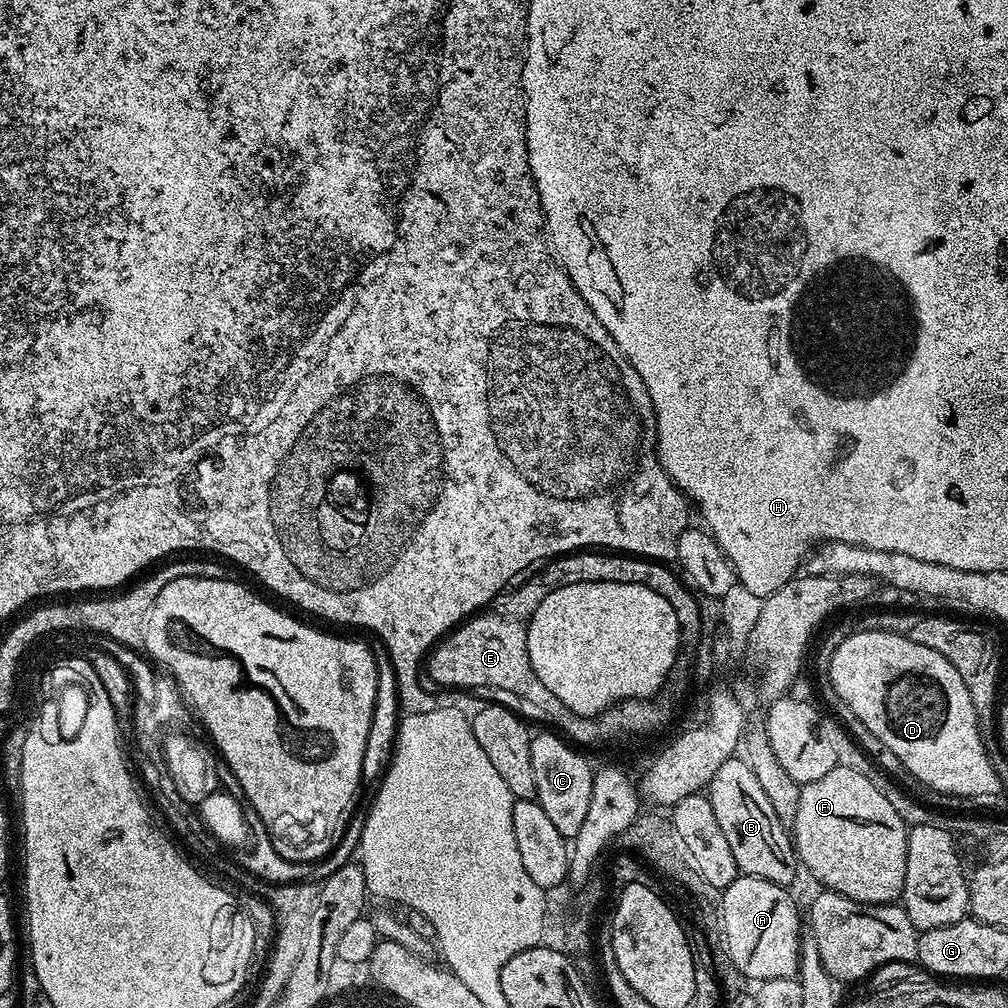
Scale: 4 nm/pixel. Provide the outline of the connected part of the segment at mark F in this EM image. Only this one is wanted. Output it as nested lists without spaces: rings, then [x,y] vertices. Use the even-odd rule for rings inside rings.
[[[837,766],[830,770],[830,774],[822,774],[822,778],[818,778],[814,782],[810,782],[801,787],[800,797],[798,798],[798,814],[796,815],[794,825],[796,855],[799,863],[803,867],[805,864],[808,867],[809,874],[820,883],[820,886],[827,889],[827,891],[842,894],[846,898],[858,901],[859,904],[890,904],[899,901],[904,891],[908,829],[909,825],[905,824],[902,818],[898,818],[898,810],[894,810],[894,806],[890,806],[888,799],[876,789],[874,782],[870,782],[870,778],[866,778],[866,774],[862,774],[859,770],[850,770],[849,768]]]

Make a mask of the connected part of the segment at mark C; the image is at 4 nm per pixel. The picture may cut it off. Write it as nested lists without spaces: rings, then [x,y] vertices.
[[[544,730],[539,734],[533,735],[532,745],[530,746],[530,754],[532,755],[532,761],[534,762],[534,782],[536,783],[536,801],[542,806],[542,810],[546,810],[546,814],[550,817],[550,822],[558,830],[558,834],[562,834],[565,838],[575,838],[578,834],[578,830],[582,830],[582,822],[586,822],[586,810],[590,810],[590,794],[592,793],[592,778],[594,775],[593,765],[588,765],[588,760],[583,756],[583,751],[577,750],[564,736],[557,734],[552,730]]]

